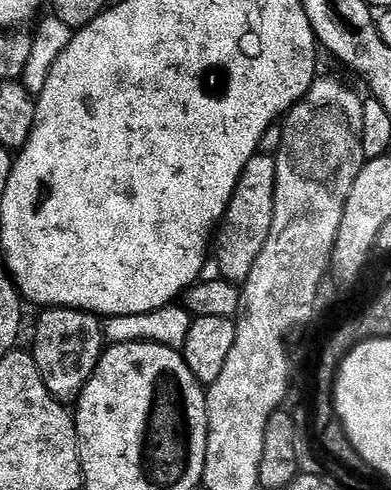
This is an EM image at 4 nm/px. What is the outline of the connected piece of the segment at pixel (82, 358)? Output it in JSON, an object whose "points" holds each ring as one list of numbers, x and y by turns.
{"points":[[72,307,44,310,35,327,35,364,45,385,58,403,71,405,82,395,85,385,95,375,105,350,105,327,100,316]]}

